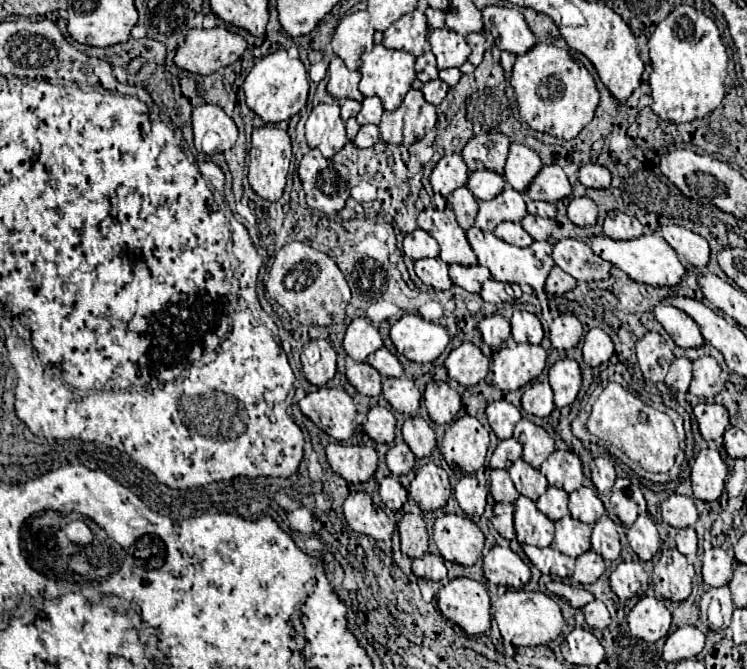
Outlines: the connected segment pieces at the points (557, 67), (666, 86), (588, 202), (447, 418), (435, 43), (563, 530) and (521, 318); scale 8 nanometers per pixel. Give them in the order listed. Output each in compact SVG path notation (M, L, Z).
M536 43L532 51L516 57L510 85L514 87L520 117L534 129L558 139L574 139L594 117L600 95L588 69L570 57L566 49Z
M680 5L676 7L648 41L650 49L650 89L652 89L652 111L670 123L688 123L702 119L712 113L724 99L726 79L726 47L720 41L716 23L702 11Z
M572 197L568 203L568 219L578 227L592 227L598 221L598 207L590 197Z
M432 381L426 385L424 391L424 405L428 409L430 419L436 425L448 425L454 421L456 413L460 411L460 395L448 387L448 383Z
M448 27L434 29L430 33L428 43L432 47L432 53L436 55L438 69L460 67L462 63L466 63L466 59L470 55L470 47L468 47L466 39L454 31L450 31Z
M568 515L556 521L554 545L568 557L580 557L582 553L590 551L590 533L592 533L590 525L580 523Z
M514 311L514 315L510 317L510 327L512 327L512 339L516 343L538 345L544 337L540 319L528 311Z

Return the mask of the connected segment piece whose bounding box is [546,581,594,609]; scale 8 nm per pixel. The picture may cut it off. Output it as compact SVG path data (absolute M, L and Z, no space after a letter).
M550 581L546 587L548 587L548 591L554 593L556 597L566 599L574 609L582 609L584 605L588 605L588 603L594 599L594 595L588 593L586 589L582 589L582 587L572 587L572 585L566 585L566 583L562 583L562 581Z

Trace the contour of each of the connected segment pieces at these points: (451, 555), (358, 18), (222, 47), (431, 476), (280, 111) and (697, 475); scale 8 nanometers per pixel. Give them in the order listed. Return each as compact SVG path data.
M444 515L434 523L434 543L446 561L470 567L482 555L484 533L468 517Z
M366 11L346 15L332 37L332 49L348 69L358 69L362 63L360 55L374 47L374 29L368 19Z
M224 27L214 29L190 29L184 43L176 49L176 67L196 73L212 75L220 67L226 67L242 57L246 41Z
M428 461L412 479L408 493L416 501L420 511L428 513L434 509L442 509L446 505L452 487L446 471L434 461Z
M278 49L276 53L266 55L262 61L258 61L252 71L248 73L244 81L244 93L246 93L246 105L264 121L264 123L280 123L288 121L296 113L300 113L302 107L306 107L308 99L308 75L302 65L302 61L296 57L288 57L288 51Z
M702 449L692 465L692 491L696 499L716 501L724 491L728 467L720 453L714 449Z

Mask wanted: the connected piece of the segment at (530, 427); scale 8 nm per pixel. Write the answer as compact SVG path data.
M522 419L516 429L514 429L514 439L522 443L524 455L522 459L530 463L532 467L540 467L542 461L554 451L554 441L552 437L538 425L534 425L528 419Z

